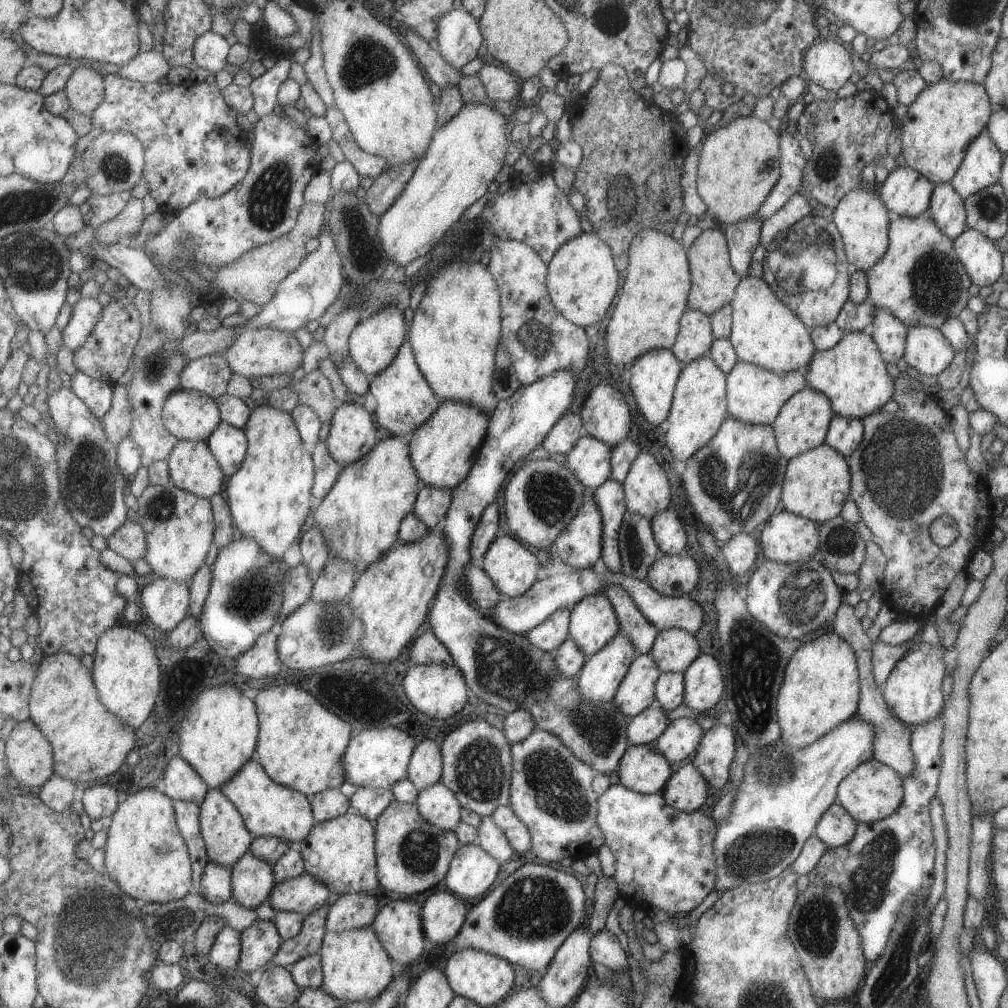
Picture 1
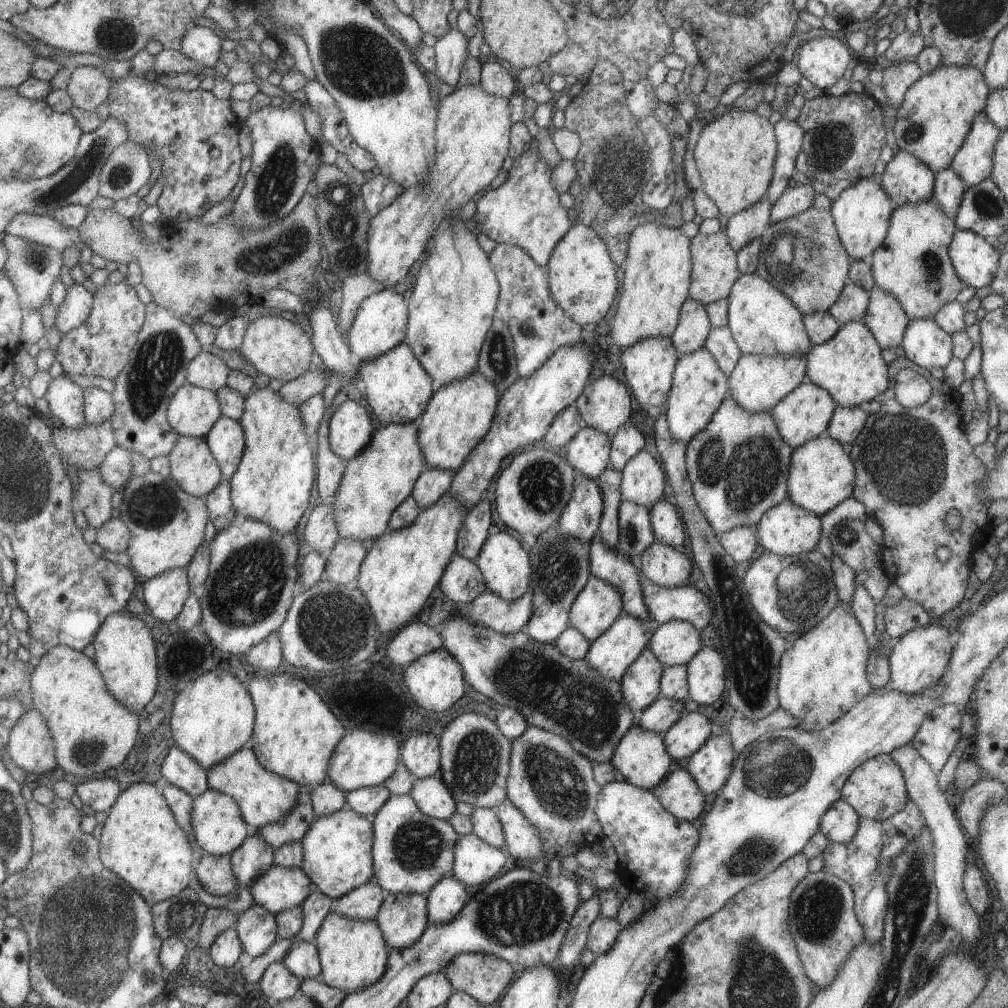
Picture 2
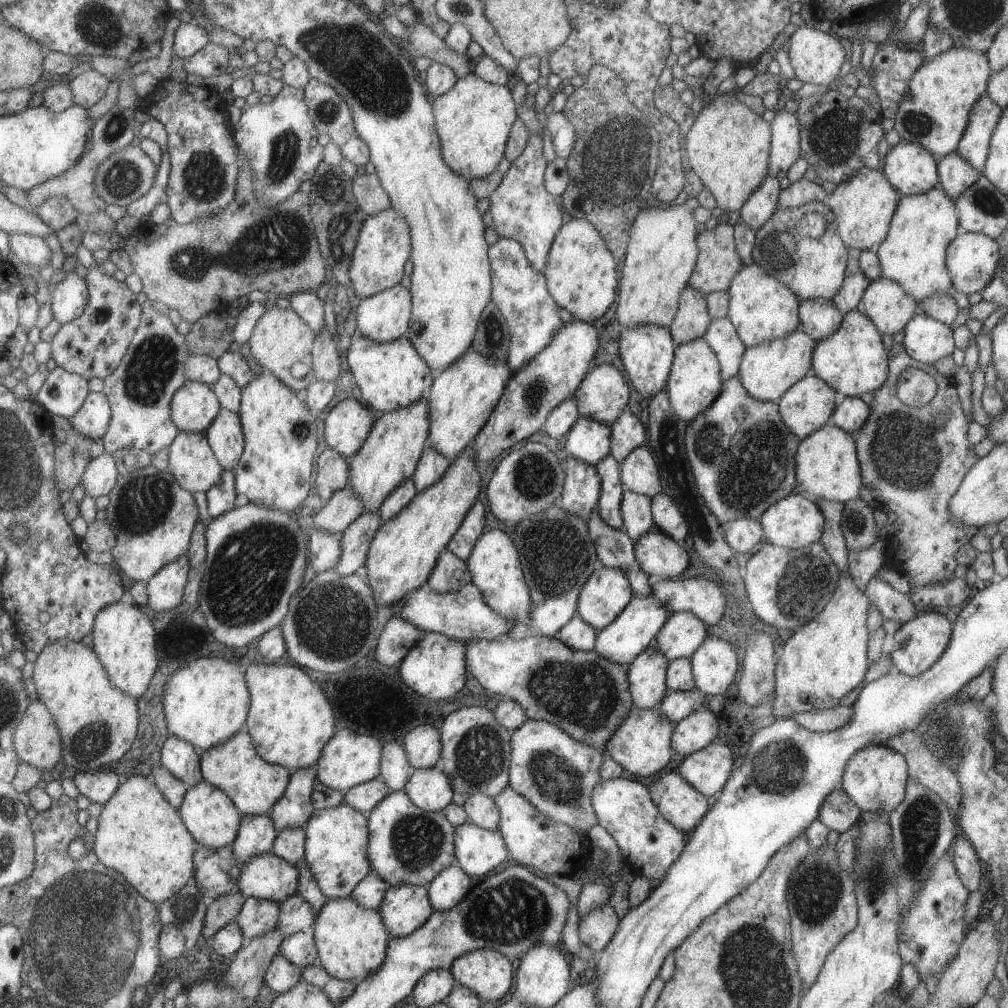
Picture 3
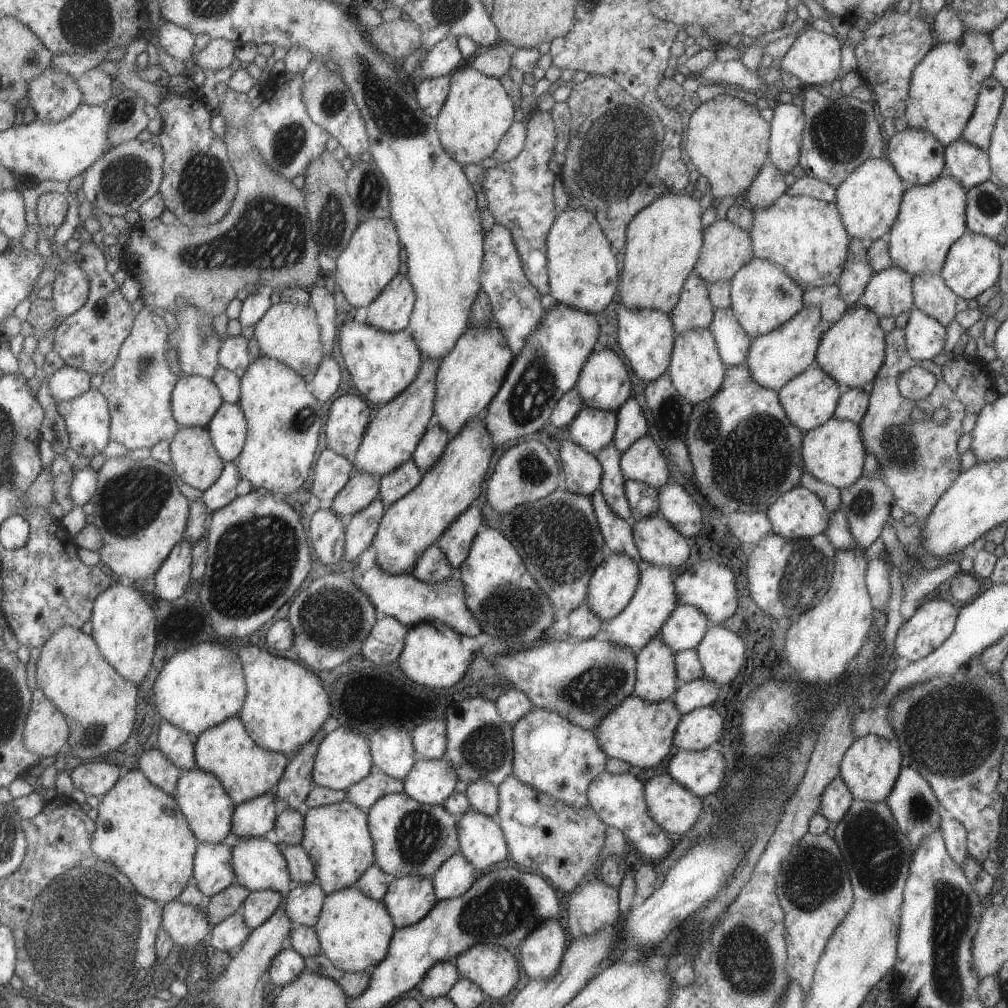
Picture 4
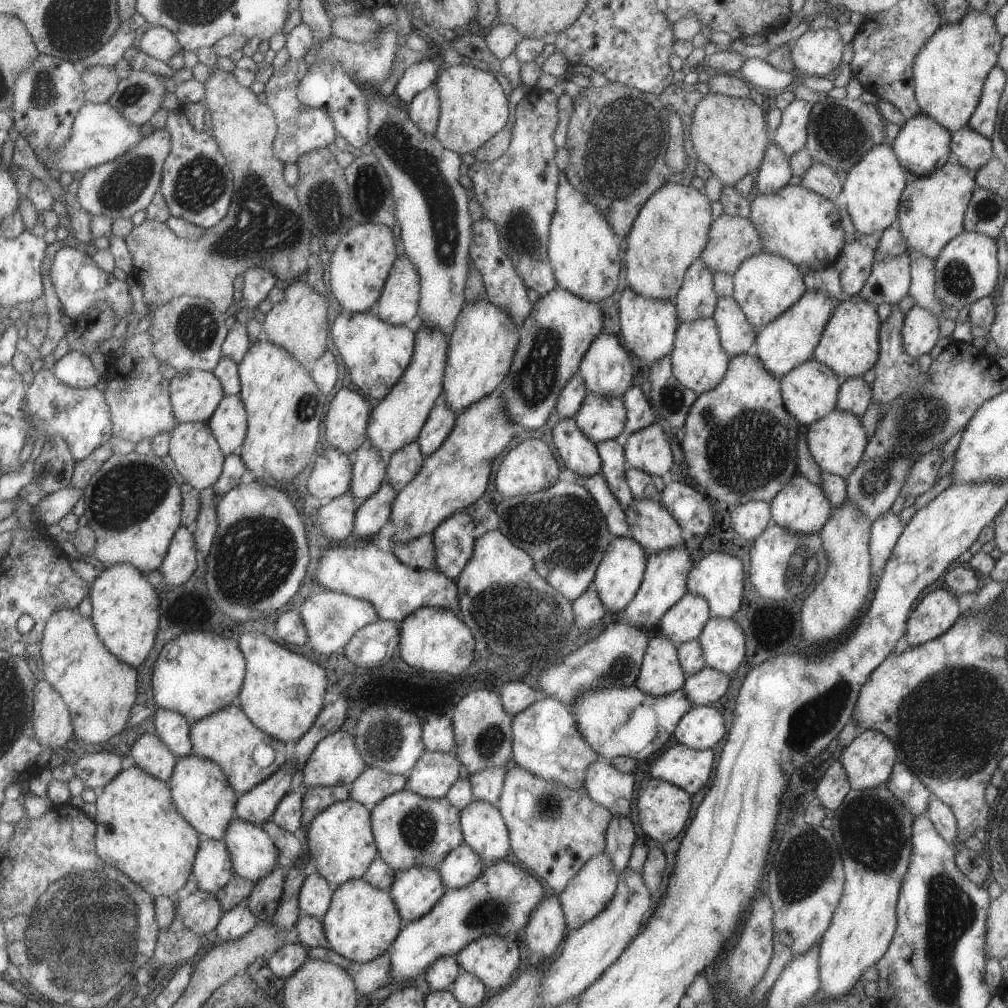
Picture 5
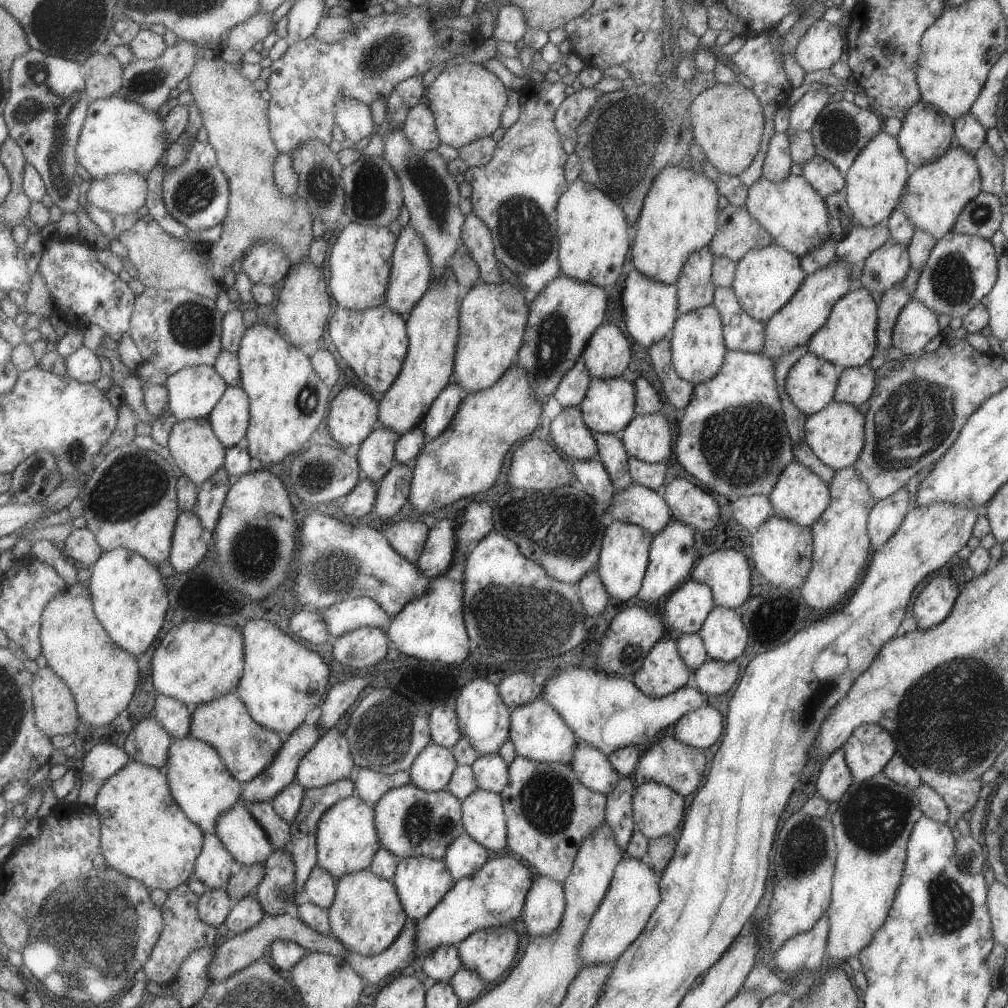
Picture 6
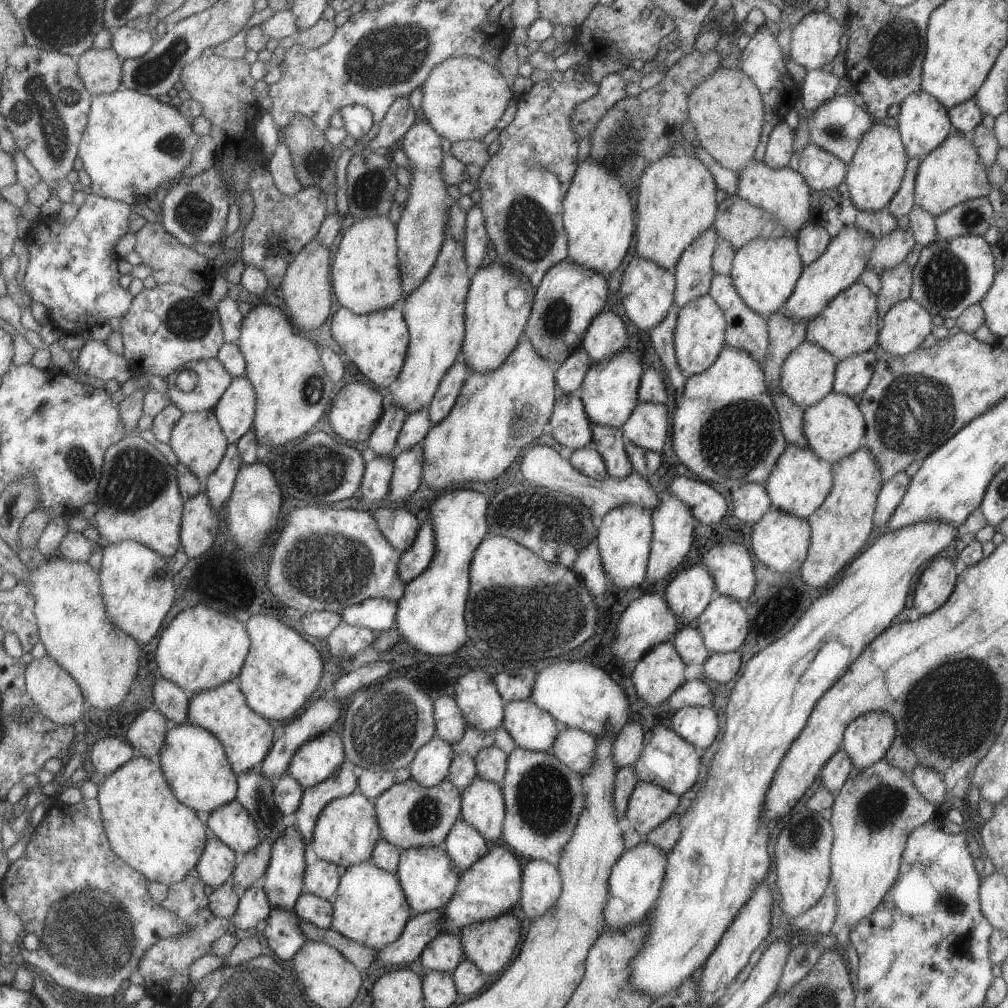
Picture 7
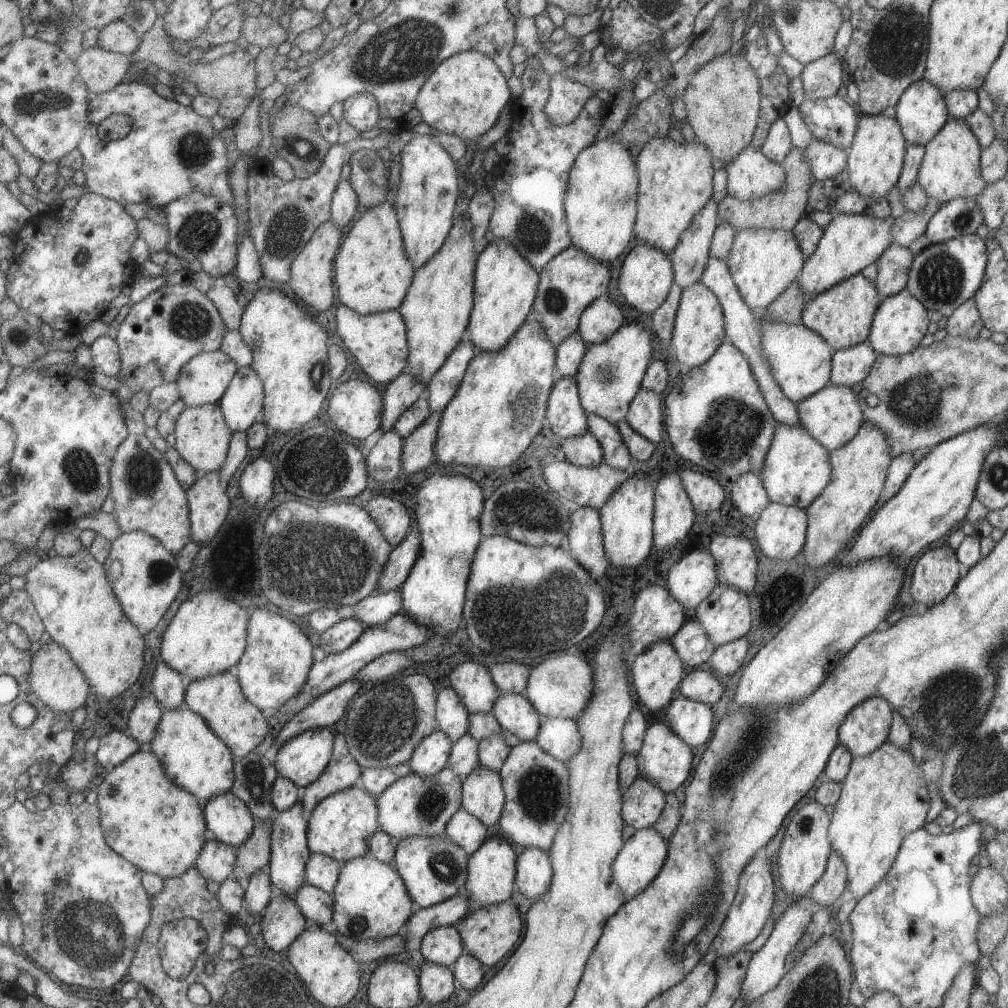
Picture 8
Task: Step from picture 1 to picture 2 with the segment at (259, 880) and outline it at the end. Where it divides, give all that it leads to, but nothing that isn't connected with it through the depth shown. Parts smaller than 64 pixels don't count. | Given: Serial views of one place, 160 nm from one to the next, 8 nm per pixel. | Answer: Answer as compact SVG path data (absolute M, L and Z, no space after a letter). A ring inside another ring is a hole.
M247 836L230 855L230 864L237 886L251 886L273 864L273 848L259 836Z

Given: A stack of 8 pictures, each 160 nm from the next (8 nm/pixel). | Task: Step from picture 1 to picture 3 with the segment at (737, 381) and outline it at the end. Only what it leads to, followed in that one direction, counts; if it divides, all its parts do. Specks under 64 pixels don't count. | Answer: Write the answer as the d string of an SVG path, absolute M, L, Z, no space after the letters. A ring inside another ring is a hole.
M801 328L793 330L783 338L765 340L759 346L746 348L739 362L736 378L739 378L743 390L753 400L776 404L783 392L805 376L811 368L812 351L815 343Z

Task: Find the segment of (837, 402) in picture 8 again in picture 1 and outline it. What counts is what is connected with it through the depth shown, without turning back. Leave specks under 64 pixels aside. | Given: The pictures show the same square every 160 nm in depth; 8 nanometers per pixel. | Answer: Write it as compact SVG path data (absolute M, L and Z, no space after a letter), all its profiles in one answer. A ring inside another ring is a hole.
M824 442L786 462L780 494L781 509L812 520L816 524L837 516L850 493L850 474L845 457Z

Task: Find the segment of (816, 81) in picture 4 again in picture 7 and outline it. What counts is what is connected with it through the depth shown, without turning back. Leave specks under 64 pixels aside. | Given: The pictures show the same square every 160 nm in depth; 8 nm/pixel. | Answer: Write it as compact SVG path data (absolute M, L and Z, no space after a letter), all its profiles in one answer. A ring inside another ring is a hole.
M826 10L807 13L791 26L788 50L790 60L803 66L807 71L829 67L831 59L841 50L841 44L839 44L841 31L842 26Z

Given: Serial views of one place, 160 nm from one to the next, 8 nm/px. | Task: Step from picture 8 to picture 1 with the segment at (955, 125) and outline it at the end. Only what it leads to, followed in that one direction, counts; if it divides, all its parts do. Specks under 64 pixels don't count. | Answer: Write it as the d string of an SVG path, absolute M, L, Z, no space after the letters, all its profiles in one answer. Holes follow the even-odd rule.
M888 211L888 217L890 221L886 251L865 272L868 299L874 308L888 310L895 318L903 321L907 328L923 325L938 329L945 319L957 317L961 310L966 308L970 297L967 288L972 282L955 256L952 240L937 228L936 222L927 213L906 217Z

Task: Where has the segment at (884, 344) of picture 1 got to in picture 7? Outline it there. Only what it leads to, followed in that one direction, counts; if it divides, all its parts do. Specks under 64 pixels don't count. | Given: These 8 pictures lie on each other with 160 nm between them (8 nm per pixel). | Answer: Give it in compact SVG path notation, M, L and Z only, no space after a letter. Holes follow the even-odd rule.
M895 227L891 232L883 235L873 247L869 255L866 268L873 270L880 276L885 269L894 267L907 256L915 244L912 230L908 227Z

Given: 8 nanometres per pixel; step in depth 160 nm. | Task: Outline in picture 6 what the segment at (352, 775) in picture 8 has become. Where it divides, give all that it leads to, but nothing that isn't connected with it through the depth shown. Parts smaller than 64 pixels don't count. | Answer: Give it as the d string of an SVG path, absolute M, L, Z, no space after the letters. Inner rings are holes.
M349 777L329 783L328 785L310 789L304 789L299 810L294 819L288 824L290 842L287 850L290 851L294 862L294 881L297 892L303 890L304 882L307 880L311 869L316 865L316 828L321 815L335 802L355 795L354 782Z

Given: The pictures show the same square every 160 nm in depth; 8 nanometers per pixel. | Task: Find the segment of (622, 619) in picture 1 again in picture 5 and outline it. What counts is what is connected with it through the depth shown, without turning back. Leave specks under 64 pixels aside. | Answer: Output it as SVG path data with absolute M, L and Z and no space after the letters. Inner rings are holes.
M600 472L593 474L593 476L580 476L577 483L589 492L592 500L596 503L603 520L605 520L609 534L613 537L631 538L624 510L619 502L613 498L613 494L609 492Z

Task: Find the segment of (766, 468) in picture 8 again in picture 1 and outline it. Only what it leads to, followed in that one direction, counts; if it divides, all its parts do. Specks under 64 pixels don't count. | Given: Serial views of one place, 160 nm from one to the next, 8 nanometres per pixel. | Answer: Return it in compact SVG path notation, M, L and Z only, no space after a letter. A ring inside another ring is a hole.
M779 508L759 532L759 546L766 559L800 563L818 553L818 524Z

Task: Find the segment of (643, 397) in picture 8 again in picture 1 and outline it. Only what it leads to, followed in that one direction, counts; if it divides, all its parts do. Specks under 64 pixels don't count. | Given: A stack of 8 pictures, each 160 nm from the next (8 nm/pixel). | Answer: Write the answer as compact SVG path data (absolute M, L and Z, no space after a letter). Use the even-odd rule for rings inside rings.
M640 452L631 463L626 477L622 482L624 492L624 505L627 511L640 514L650 519L656 512L661 512L669 506L671 488L667 483L665 472L651 454Z

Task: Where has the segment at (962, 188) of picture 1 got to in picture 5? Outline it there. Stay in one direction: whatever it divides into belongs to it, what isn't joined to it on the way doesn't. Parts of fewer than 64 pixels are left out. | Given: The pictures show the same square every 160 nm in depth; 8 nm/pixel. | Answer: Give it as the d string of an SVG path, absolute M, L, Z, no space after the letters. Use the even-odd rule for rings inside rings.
M994 65L983 82L979 103L969 118L969 128L985 139L990 140L993 135L995 116L997 116L1000 95L1005 82L1005 72L999 66Z

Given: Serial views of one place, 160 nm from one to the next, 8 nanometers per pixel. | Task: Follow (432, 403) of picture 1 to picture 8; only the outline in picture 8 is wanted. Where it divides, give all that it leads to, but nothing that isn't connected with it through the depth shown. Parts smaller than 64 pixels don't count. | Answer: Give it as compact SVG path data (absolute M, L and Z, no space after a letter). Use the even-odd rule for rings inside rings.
M340 304L335 310L335 322L336 333L340 336L345 348L375 384L387 384L407 368L406 328L399 311L390 310L362 315Z

